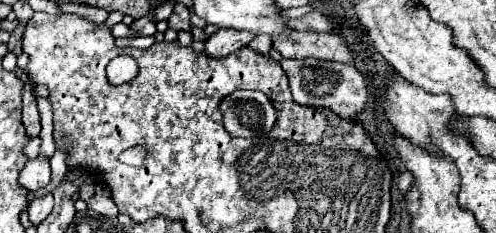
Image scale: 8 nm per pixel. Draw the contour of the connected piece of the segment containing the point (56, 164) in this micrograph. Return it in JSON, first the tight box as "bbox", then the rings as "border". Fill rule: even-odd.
{"bbox":[31,148,67,196],"border":[[[57,148],[57,150],[55,150],[55,154],[53,154],[53,158],[51,158],[51,170],[53,170],[53,182],[51,182],[45,190],[35,192],[35,194],[31,194],[31,196],[45,196],[45,194],[53,192],[53,190],[59,186],[63,174],[67,172],[67,150],[65,150],[65,148]]]}

